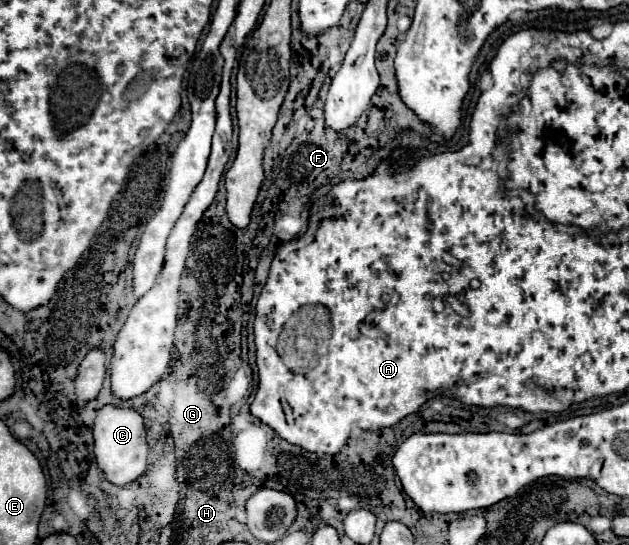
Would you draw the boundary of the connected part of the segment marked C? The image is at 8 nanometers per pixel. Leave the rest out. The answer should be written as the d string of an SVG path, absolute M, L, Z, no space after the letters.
M104 405L98 411L92 433L94 433L96 463L104 471L104 475L110 483L126 485L126 483L136 481L146 471L146 457L148 457L146 425L144 425L144 417L140 415L138 409Z

